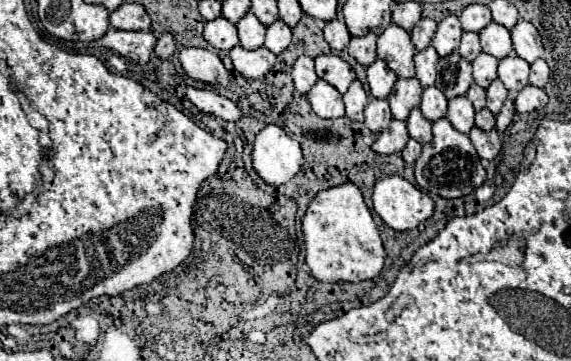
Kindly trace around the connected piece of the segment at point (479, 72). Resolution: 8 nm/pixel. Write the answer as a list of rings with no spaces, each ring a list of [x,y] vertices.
[[[481,53],[475,61],[473,61],[473,79],[479,87],[487,89],[491,85],[493,79],[497,79],[497,59],[493,55]]]

